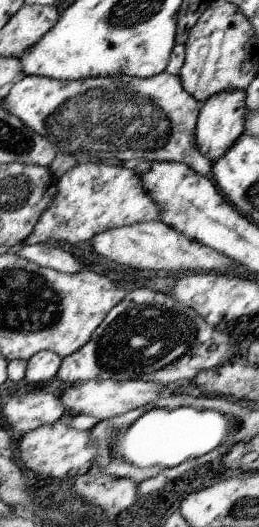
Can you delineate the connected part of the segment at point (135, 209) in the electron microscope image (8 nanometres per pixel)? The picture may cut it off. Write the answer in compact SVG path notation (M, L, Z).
M78 164L56 182L56 196L42 212L40 220L32 228L32 234L22 242L22 246L38 246L54 240L64 240L76 246L78 242L88 242L106 230L154 222L160 216L156 202L142 190L140 178L132 174L132 170L116 164Z

